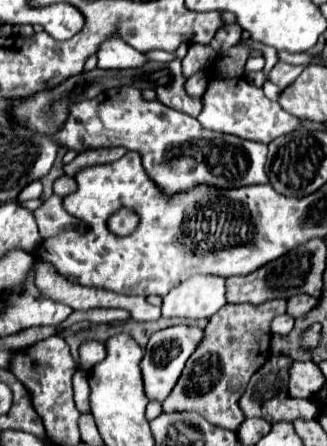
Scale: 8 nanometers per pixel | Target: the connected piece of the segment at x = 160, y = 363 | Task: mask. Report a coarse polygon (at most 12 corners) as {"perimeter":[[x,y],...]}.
{"perimeter":[[203,329],[151,335],[141,361],[145,393],[167,399]]}

